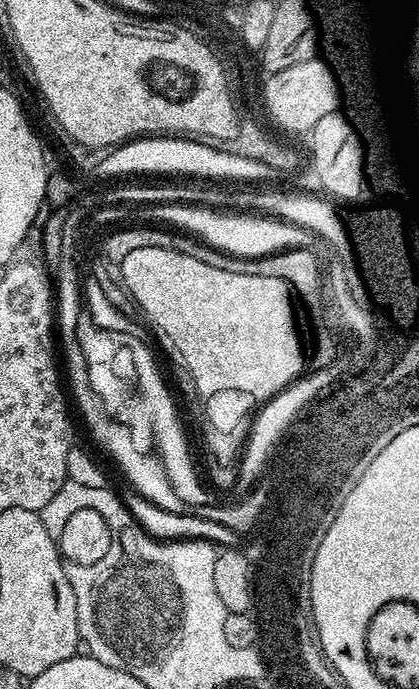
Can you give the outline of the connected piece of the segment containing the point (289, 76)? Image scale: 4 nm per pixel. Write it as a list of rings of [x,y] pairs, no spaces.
[[[323,59],[307,60],[289,66],[287,70],[269,72],[263,77],[264,85],[260,88],[260,100],[264,103],[264,112],[276,128],[296,136],[307,134],[314,122],[334,114],[341,107],[342,88],[335,71],[331,72],[322,62]]]

